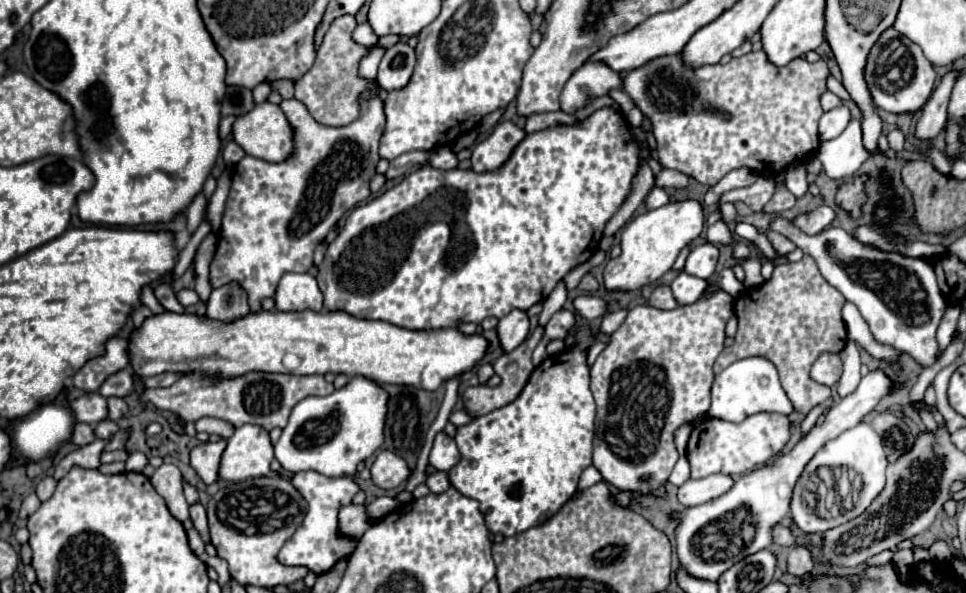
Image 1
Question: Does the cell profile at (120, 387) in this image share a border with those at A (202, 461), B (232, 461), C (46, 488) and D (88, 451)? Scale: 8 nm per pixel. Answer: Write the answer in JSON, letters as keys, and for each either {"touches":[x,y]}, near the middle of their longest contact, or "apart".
{"A":"apart","B":"apart","C":"apart","D":"apart"}

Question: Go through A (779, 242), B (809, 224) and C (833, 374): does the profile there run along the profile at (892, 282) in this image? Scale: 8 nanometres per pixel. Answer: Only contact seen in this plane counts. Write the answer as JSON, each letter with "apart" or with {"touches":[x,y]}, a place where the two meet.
{"A":{"touches":[784,236]},"B":{"touches":[806,232]},"C":"apart"}

